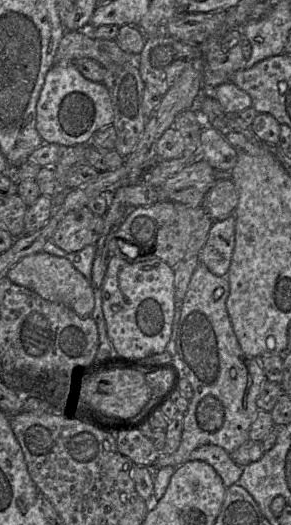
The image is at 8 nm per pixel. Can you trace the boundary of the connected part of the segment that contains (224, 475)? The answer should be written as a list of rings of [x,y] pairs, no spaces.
[[[207,444],[193,450],[186,461],[203,461],[209,464],[220,476],[226,488],[237,483],[242,467],[237,465],[223,448]]]

